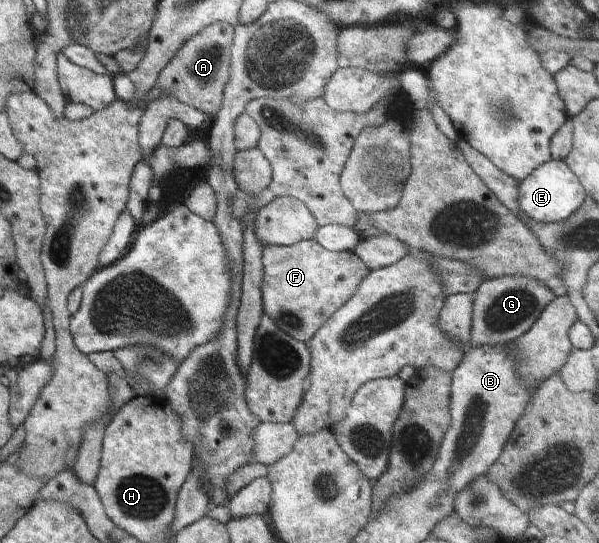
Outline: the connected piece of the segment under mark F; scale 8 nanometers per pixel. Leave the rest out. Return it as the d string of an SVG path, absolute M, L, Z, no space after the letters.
M314 239L290 246L264 246L262 264L264 313L281 331L301 343L307 343L371 273L354 250L329 251Z

